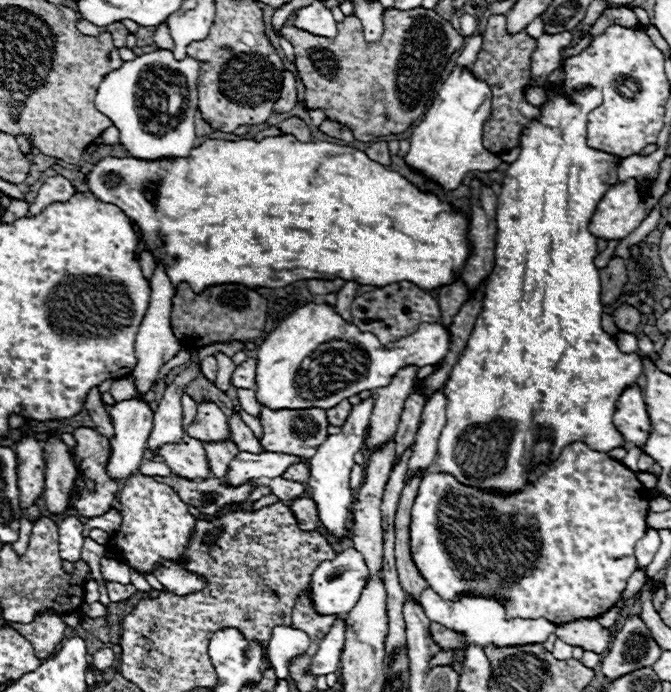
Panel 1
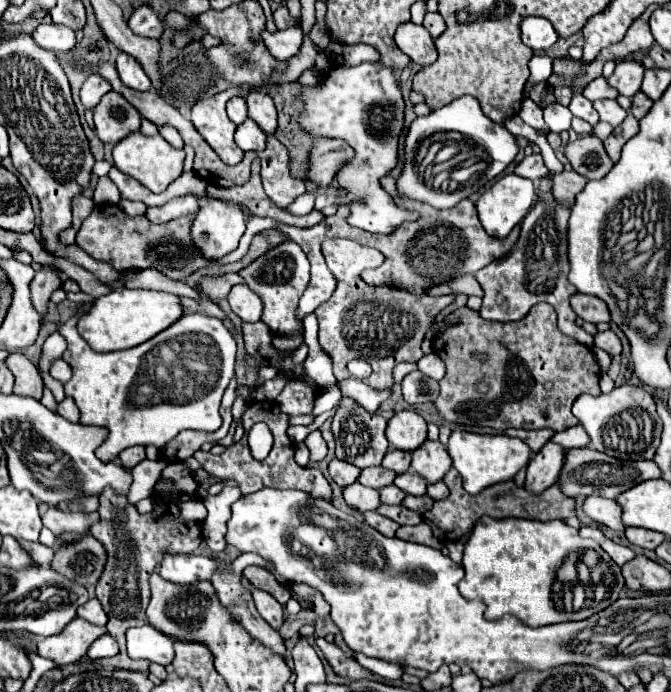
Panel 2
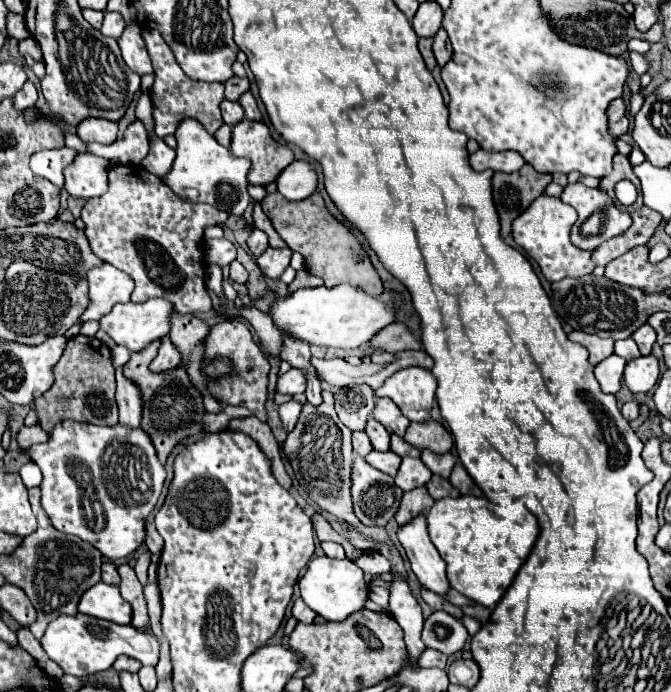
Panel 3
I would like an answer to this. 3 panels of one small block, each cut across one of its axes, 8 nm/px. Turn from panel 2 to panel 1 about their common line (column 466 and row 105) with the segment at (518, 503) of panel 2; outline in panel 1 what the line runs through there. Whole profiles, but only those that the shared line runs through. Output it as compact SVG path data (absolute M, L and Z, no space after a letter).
M492 16L484 30L484 46L474 62L474 72L492 84L492 118L484 124L484 146L492 154L504 154L518 146L520 132L526 124L538 116L538 108L528 104L522 96L524 86L530 80L530 54L536 50L536 40L526 32L508 36L506 16Z

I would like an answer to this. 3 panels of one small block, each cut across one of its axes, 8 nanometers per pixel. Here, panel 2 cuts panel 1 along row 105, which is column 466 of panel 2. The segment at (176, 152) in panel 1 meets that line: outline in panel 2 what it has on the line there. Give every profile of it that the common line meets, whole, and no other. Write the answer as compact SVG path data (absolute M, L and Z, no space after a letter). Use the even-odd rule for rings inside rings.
M460 96L458 100L452 100L450 104L446 104L444 108L430 112L428 116L418 116L410 124L406 140L404 140L404 166L402 166L402 174L396 178L396 190L400 196L408 196L412 200L426 202L438 210L454 208L454 204L480 192L480 188L484 188L490 180L494 180L514 160L516 152L518 152L518 146L516 146L514 136L504 126L494 124L490 118L486 118L482 114L482 108L478 106L476 98ZM454 132L460 142L460 144L452 144L458 148L456 156L452 156L454 164L456 164L456 168L466 168L470 178L466 182L462 182L462 186L454 192L436 192L436 190L428 188L424 182L420 182L420 178L418 178L420 158L426 156L426 152L432 144L442 144L444 138L450 138L450 134L454 134ZM430 138L432 138L432 142L430 142ZM424 140L428 140L428 144L424 144Z

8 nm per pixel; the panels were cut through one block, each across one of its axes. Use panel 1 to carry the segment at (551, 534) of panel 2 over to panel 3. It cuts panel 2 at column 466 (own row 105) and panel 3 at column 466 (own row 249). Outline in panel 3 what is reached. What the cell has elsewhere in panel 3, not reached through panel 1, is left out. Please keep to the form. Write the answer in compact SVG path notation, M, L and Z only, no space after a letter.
M476 496L442 498L430 508L426 520L432 544L448 564L450 586L486 608L492 608L512 584L540 532L536 516L518 502L498 506Z

